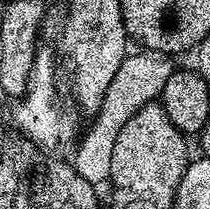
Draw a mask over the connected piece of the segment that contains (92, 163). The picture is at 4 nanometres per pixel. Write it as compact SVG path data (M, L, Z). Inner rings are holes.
M148 52L129 53L121 62L119 71L112 76L108 89L101 101L97 114L93 115L92 127L81 135L72 165L78 174L95 186L105 183L110 176L112 166L113 145L120 136L120 129L144 106L161 97L164 84L175 69L171 59L161 58Z

